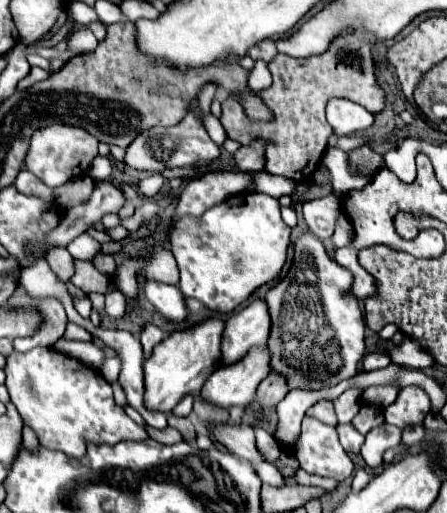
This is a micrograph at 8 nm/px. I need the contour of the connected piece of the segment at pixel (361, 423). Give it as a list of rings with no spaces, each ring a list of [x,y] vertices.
[[[362,405],[357,416],[352,420],[353,426],[363,435],[375,426],[380,426],[385,422],[383,412],[373,406]]]

